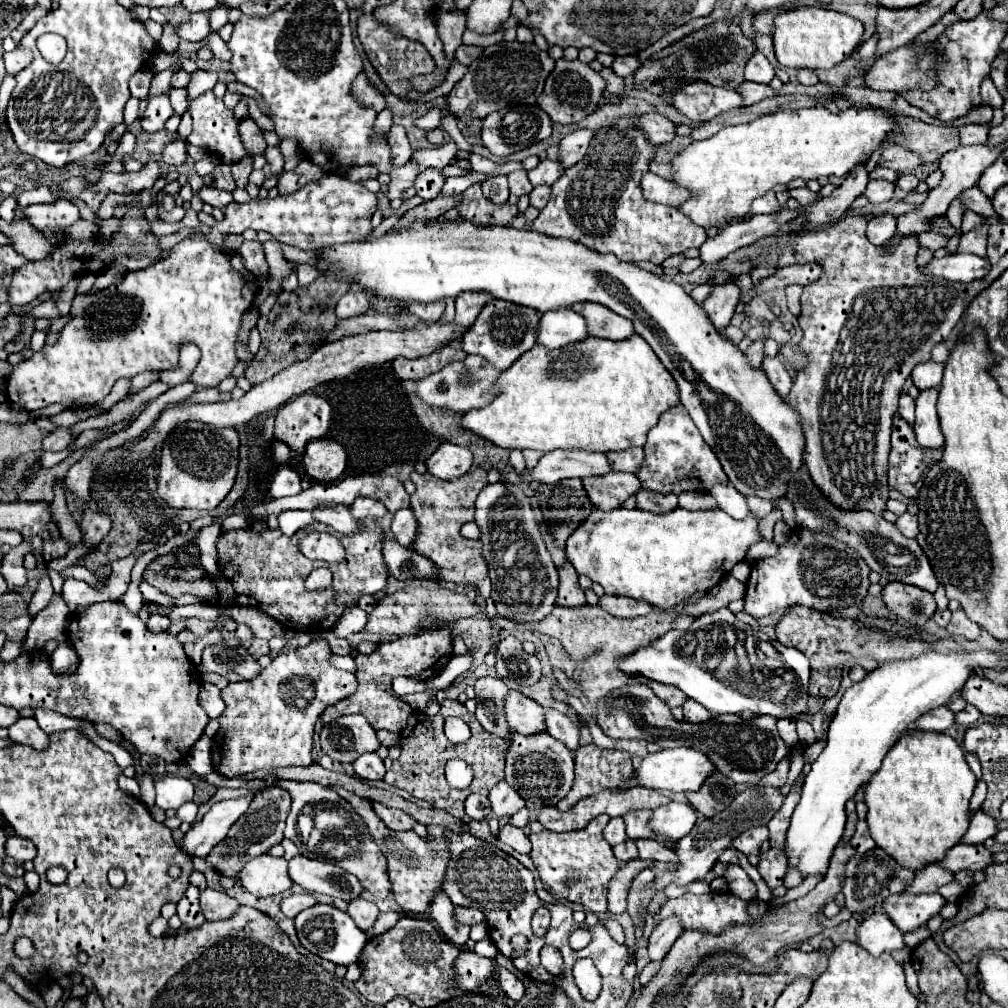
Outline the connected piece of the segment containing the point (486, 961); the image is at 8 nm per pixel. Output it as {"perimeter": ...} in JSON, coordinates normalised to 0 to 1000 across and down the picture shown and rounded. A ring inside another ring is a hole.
{"perimeter":[[[460,942],[456,946],[456,950],[452,952],[450,964],[452,964],[454,978],[460,980],[460,982],[470,984],[488,968],[490,952],[488,950],[478,950],[478,948],[472,948],[466,942]]]}

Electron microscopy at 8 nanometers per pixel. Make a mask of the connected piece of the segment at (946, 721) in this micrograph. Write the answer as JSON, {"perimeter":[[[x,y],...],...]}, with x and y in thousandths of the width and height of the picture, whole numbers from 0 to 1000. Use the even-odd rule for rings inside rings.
{"perimeter":[[[933,700],[929,704],[923,704],[921,708],[915,708],[903,720],[903,724],[911,724],[911,726],[937,726],[944,718],[946,718],[946,706],[940,704],[938,700]]]}

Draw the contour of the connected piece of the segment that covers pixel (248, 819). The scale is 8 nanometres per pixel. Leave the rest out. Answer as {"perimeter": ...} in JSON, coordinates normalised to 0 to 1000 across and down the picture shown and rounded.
{"perimeter":[[[264,782],[254,786],[250,792],[250,800],[246,802],[246,808],[242,808],[242,812],[238,812],[238,815],[234,815],[234,819],[226,823],[226,831],[222,831],[222,835],[218,835],[218,839],[214,839],[214,843],[210,843],[210,847],[204,851],[206,859],[220,869],[236,869],[244,855],[266,845],[272,837],[280,835],[286,804],[288,788],[282,782]]]}

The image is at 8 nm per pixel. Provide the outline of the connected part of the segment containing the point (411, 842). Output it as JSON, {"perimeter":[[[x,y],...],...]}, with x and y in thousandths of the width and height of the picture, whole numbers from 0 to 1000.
{"perimeter":[[[331,782],[341,794],[345,794],[349,798],[349,802],[359,810],[359,813],[363,815],[371,835],[375,837],[375,841],[379,843],[379,847],[385,853],[385,869],[389,875],[389,885],[393,895],[407,905],[415,905],[421,907],[431,891],[431,887],[438,881],[438,873],[440,873],[440,863],[444,859],[444,851],[446,851],[446,843],[444,839],[440,839],[440,821],[433,819],[433,817],[425,817],[423,819],[423,829],[425,833],[419,833],[411,823],[407,825],[389,825],[381,819],[381,815],[373,810],[373,806],[369,804],[369,796],[365,792],[359,792],[347,784],[341,782]]]}

